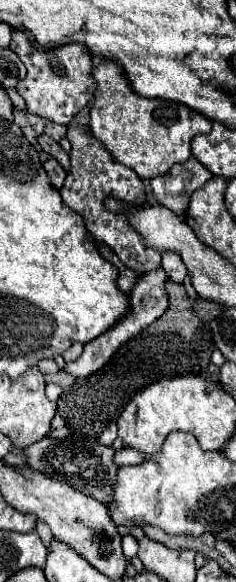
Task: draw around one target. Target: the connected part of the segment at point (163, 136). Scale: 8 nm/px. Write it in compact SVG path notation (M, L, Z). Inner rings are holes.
M99 60L93 70L93 78L97 80L97 90L89 128L113 158L133 168L141 180L167 174L175 164L185 162L191 156L191 140L197 134L207 134L211 130L211 120L185 104L137 96L137 92L129 88L125 74L119 72L117 62Z

